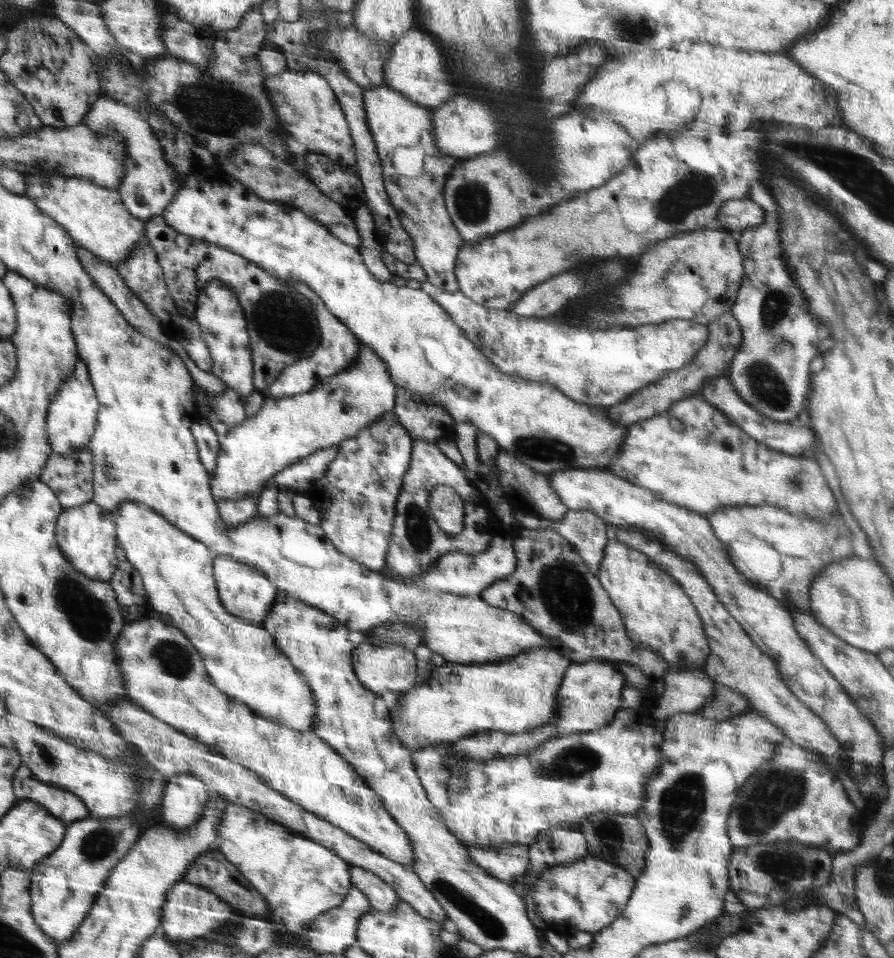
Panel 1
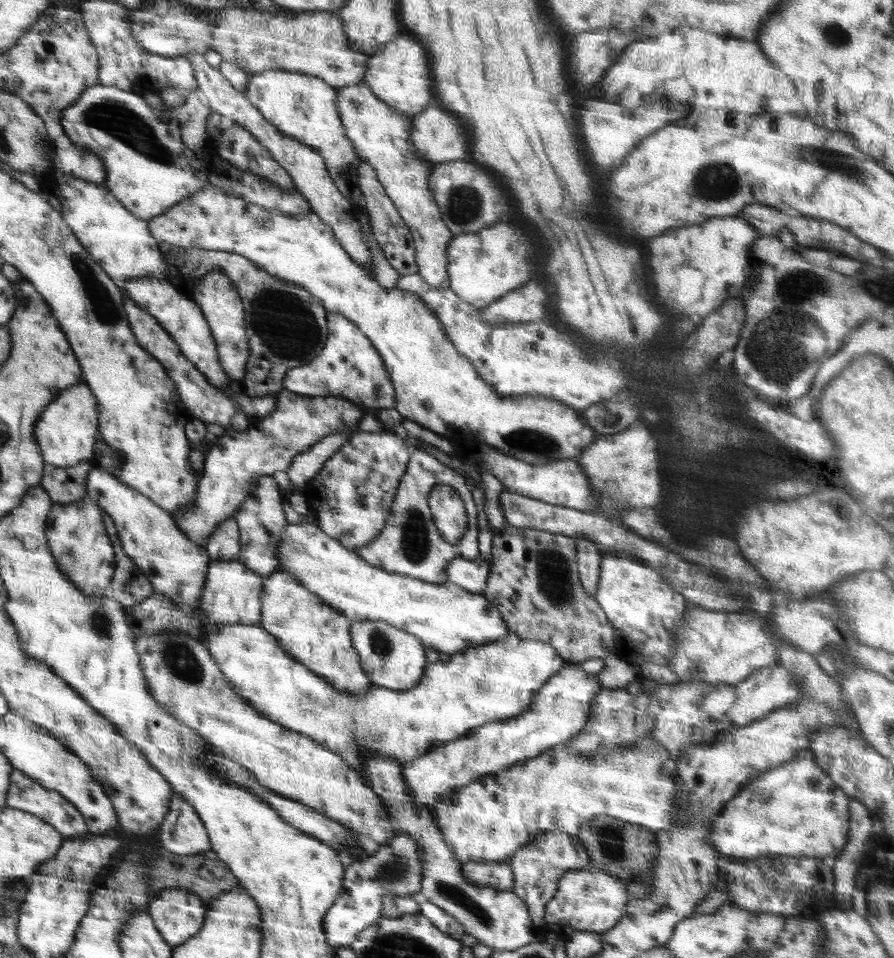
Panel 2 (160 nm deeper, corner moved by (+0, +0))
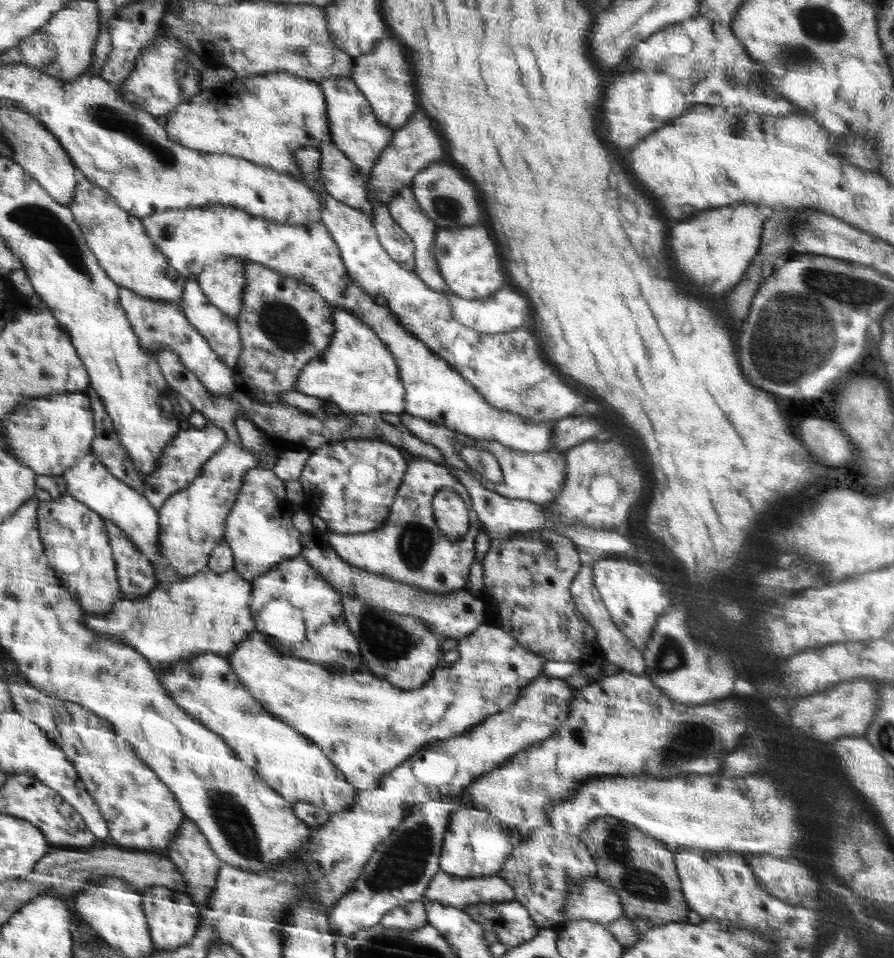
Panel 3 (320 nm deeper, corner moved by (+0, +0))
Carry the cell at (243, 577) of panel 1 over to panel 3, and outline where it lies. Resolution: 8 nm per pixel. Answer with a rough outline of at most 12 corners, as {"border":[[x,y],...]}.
{"border":[[206,566],[86,614],[154,672],[257,629],[252,581]]}

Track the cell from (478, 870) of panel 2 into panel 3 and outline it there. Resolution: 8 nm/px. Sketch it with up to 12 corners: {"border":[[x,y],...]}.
{"border":[[439,870],[422,899],[463,909],[516,900],[498,874]]}

